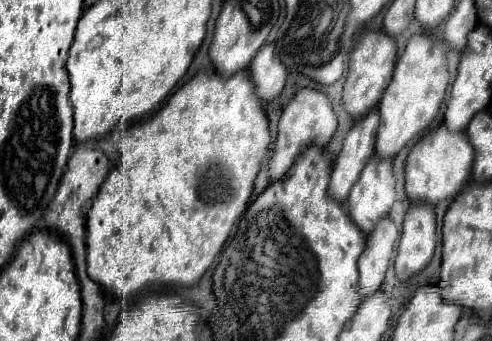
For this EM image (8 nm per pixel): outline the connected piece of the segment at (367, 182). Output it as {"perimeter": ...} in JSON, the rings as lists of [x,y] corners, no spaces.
{"perimeter":[[[368,160],[360,180],[348,196],[348,212],[364,234],[372,232],[376,222],[384,218],[394,204],[394,172],[392,160]]]}

